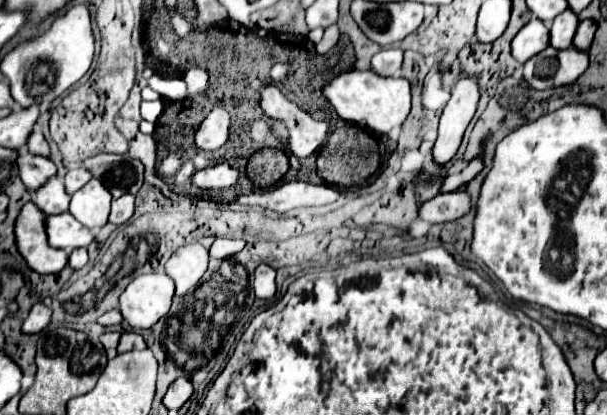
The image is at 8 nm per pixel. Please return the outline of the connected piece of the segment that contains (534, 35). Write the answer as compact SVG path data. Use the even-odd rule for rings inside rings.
M531 18L513 38L511 56L525 64L533 54L545 50L549 46L549 28L539 22L539 18Z

